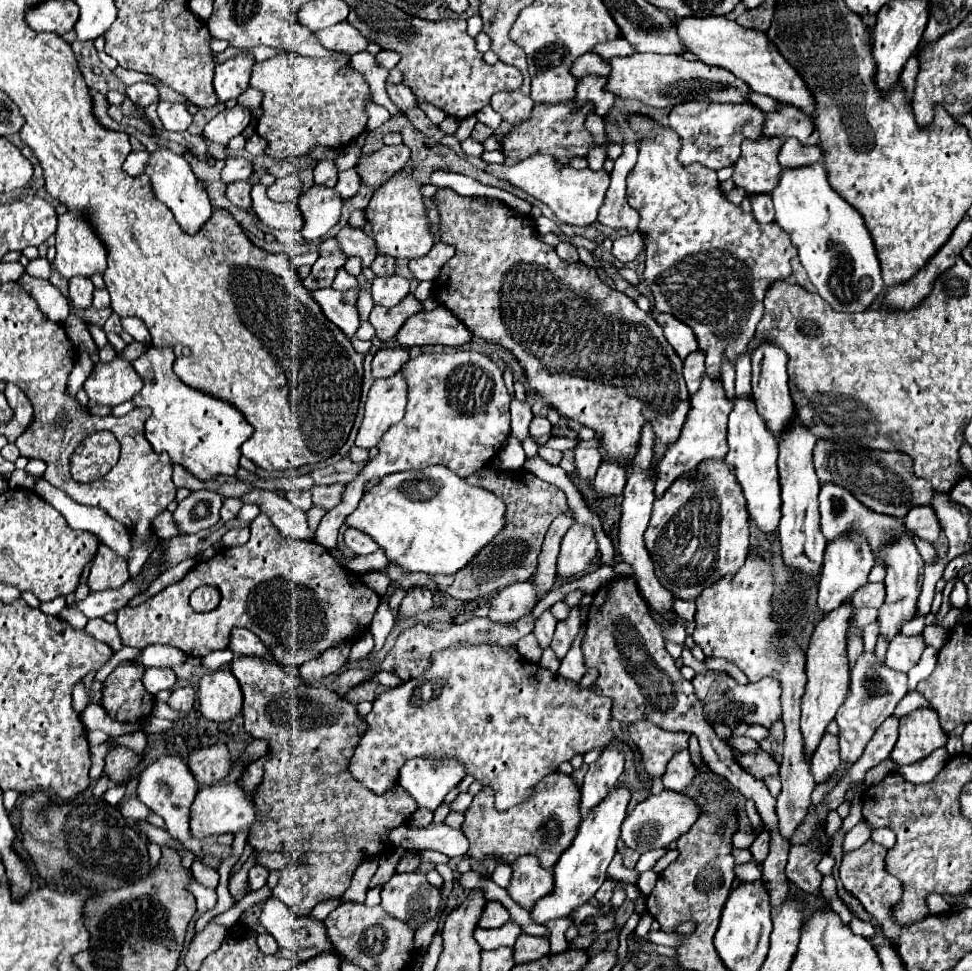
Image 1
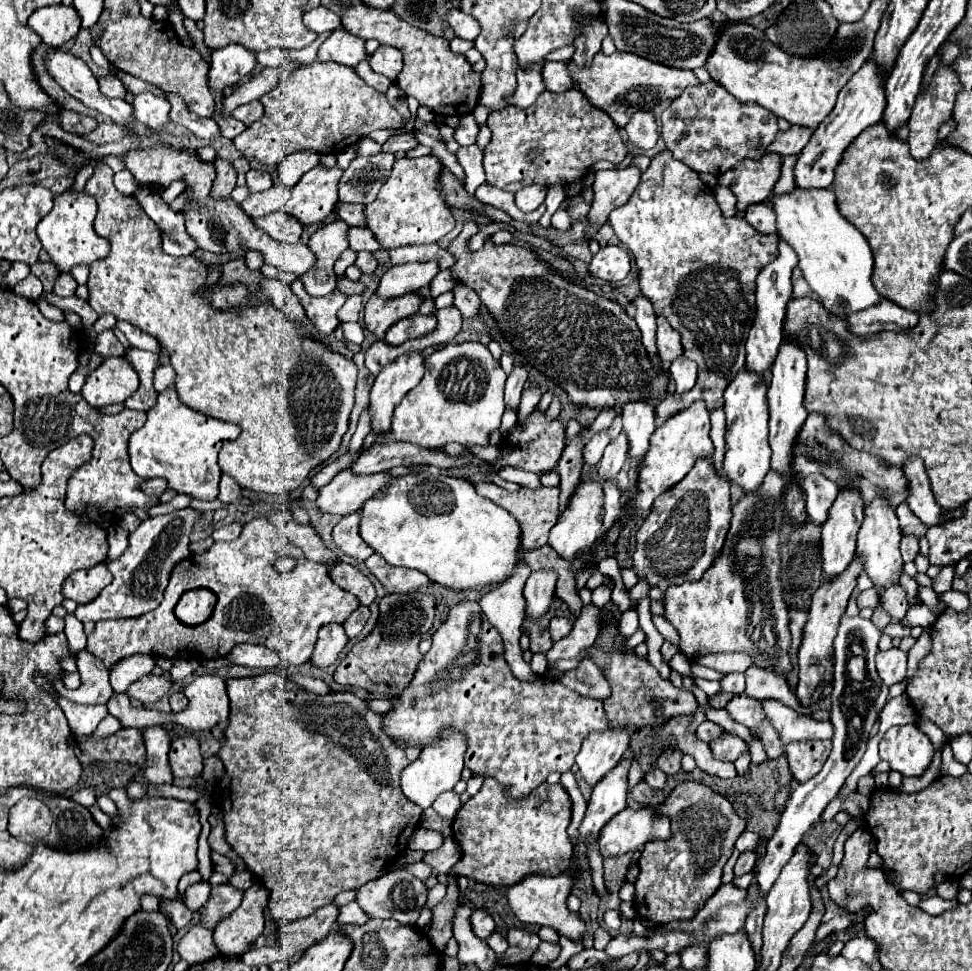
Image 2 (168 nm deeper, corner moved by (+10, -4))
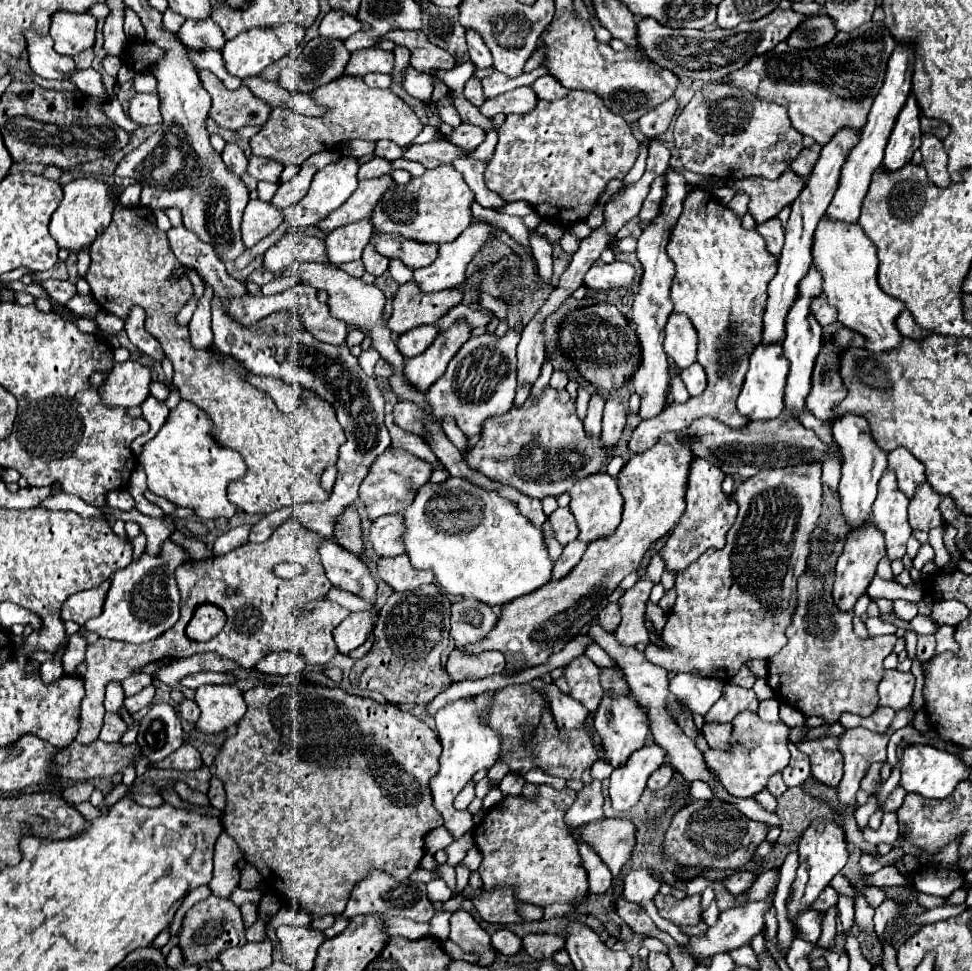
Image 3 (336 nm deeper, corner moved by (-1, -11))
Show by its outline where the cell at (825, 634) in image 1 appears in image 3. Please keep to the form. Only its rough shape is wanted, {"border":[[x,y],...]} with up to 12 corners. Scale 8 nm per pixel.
{"border":[[872,522],[848,532],[832,598],[850,612],[886,554]]}

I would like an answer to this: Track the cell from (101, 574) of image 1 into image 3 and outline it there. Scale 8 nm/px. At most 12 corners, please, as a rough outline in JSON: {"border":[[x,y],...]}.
{"border":[[110,580],[72,594],[62,606],[64,620],[82,626],[100,614]]}

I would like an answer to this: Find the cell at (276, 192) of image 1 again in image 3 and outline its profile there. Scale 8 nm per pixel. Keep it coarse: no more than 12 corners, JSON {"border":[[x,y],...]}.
{"border":[[250,200],[242,220],[248,248],[272,234],[284,210],[272,202]]}

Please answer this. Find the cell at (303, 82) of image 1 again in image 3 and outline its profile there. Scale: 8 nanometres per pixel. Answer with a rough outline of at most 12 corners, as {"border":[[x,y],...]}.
{"border":[[340,76],[308,94],[328,114],[278,106],[252,154],[300,166],[340,142],[404,148],[422,122],[390,90]]}

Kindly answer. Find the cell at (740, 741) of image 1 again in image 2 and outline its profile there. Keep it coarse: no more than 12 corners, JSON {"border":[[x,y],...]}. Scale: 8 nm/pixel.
{"border":[[711,721],[695,729],[697,739],[709,743],[723,729]]}

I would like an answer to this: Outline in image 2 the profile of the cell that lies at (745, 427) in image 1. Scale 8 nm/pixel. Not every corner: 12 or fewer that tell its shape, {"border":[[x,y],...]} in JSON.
{"border":[[741,369],[725,389],[723,473],[743,491],[771,467],[767,381]]}

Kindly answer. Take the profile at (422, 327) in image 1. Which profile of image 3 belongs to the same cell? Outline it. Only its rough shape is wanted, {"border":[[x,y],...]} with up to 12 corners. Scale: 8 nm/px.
{"border":[[418,326],[398,336],[398,350],[412,358],[436,338],[436,326]]}

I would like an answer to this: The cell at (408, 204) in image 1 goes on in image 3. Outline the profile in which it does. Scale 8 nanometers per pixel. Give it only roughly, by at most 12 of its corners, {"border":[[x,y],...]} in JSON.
{"border":[[452,164],[386,194],[380,232],[454,242],[474,194]]}

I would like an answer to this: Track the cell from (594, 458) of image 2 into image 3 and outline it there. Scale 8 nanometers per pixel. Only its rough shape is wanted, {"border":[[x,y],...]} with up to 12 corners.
{"border":[[608,400],[602,422],[604,450],[618,444],[626,408]]}

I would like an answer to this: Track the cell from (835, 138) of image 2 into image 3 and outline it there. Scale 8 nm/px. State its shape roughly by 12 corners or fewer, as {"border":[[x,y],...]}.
{"border":[[860,130],[822,148],[792,202],[768,284],[764,346],[784,340],[788,310],[812,266],[812,242]]}

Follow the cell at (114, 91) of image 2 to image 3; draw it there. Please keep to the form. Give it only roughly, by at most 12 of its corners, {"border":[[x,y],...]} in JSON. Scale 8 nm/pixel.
{"border":[[94,68],[76,70],[70,78],[80,92],[112,100]]}

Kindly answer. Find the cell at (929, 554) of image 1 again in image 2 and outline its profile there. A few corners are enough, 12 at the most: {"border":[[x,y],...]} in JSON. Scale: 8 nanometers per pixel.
{"border":[[903,535],[903,561],[913,561],[919,553],[917,537]]}

